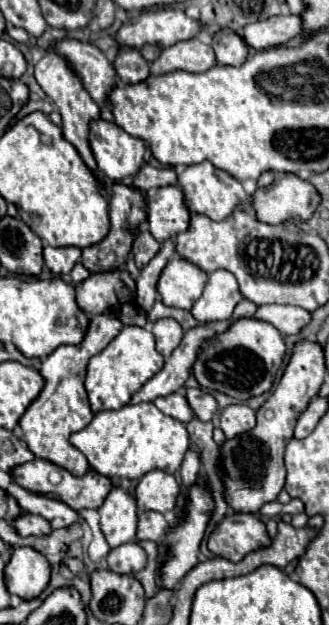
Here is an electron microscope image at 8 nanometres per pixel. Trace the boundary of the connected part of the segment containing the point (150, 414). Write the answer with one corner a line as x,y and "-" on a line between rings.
154,402
128,404
114,412
98,412
86,430
74,432
70,442
88,458
90,466
104,476
120,476
138,480
152,470
174,474
188,450
190,438
186,424
162,414

